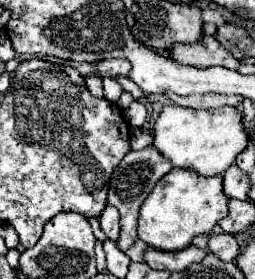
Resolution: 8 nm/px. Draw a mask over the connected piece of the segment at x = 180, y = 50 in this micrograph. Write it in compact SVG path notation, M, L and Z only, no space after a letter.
M203 35L193 45L175 43L169 49L169 57L181 65L199 67L199 69L207 69L207 67L215 67L215 65L221 65L225 69L239 67L239 61L235 57L231 57L229 51L223 49L223 45L215 37L209 37L209 35Z

